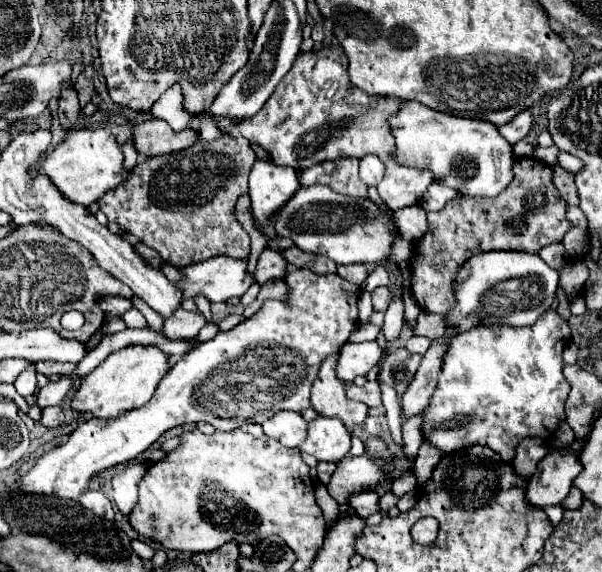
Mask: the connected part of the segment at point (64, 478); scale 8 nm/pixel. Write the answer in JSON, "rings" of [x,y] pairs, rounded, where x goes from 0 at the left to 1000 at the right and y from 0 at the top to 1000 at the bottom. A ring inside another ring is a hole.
{"rings":[[[507,469],[480,476],[473,483],[473,493],[480,500],[473,528],[444,524],[424,545],[424,552],[397,563],[380,580],[360,580],[357,591],[350,591],[347,598],[327,601],[321,612],[304,619],[304,626],[281,647],[274,664],[267,664],[261,685],[241,710],[204,720],[188,734],[154,731],[131,741],[131,748],[118,759],[111,776],[101,776],[65,801],[58,818],[35,836],[35,843],[28,846],[28,857],[95,867],[108,874],[128,874],[138,860],[145,860],[145,843],[151,839],[154,829],[174,818],[184,818],[191,811],[221,804],[228,794],[244,787],[271,755],[277,755],[287,745],[337,734],[354,741],[357,752],[377,755],[377,752],[404,748],[410,741],[437,741],[447,727],[467,717],[500,720],[503,713],[517,710],[513,703],[517,671],[527,661],[533,633],[547,619],[556,619],[560,608],[566,608],[566,601],[580,594],[580,584],[593,566],[593,556],[596,556],[593,524],[596,524],[600,503],[576,490],[566,490],[566,483],[560,479],[523,479]],[[440,601],[450,601],[450,605],[460,601],[480,612],[440,612]]]}

